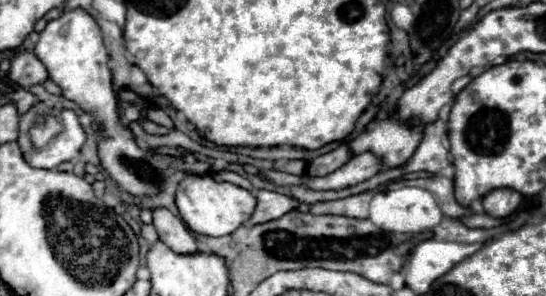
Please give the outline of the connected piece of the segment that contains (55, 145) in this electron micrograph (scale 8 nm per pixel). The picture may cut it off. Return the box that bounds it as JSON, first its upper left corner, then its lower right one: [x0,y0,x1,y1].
[18,105,86,169]

